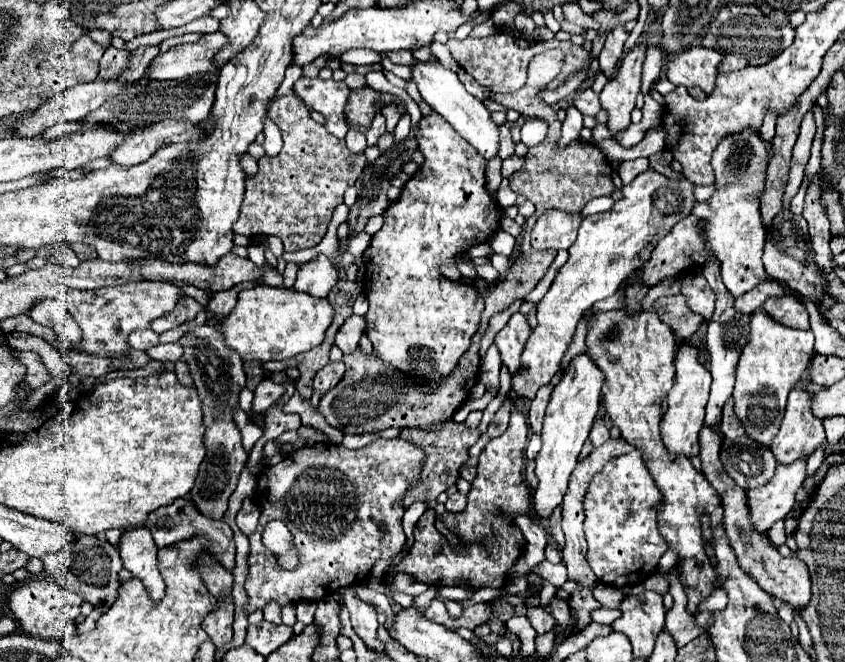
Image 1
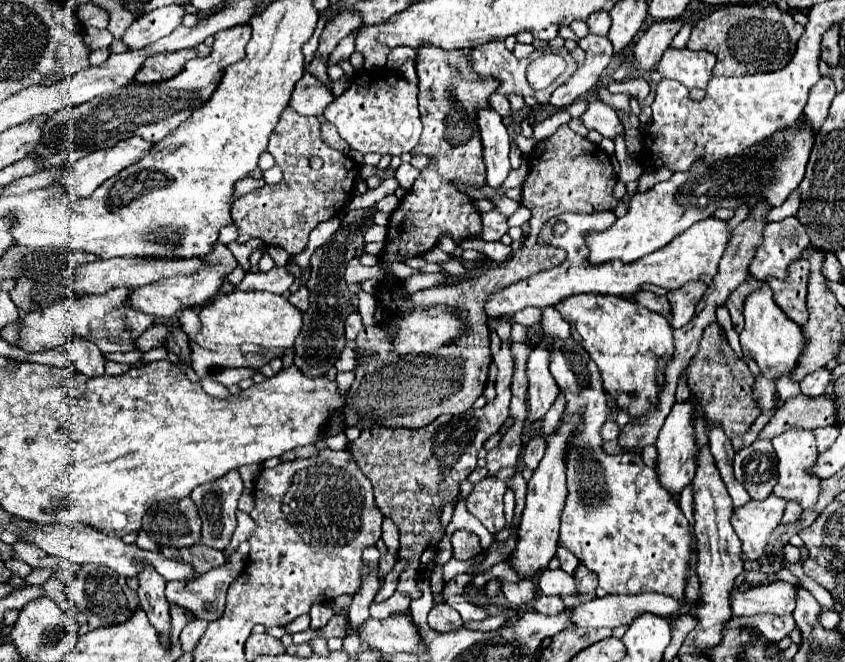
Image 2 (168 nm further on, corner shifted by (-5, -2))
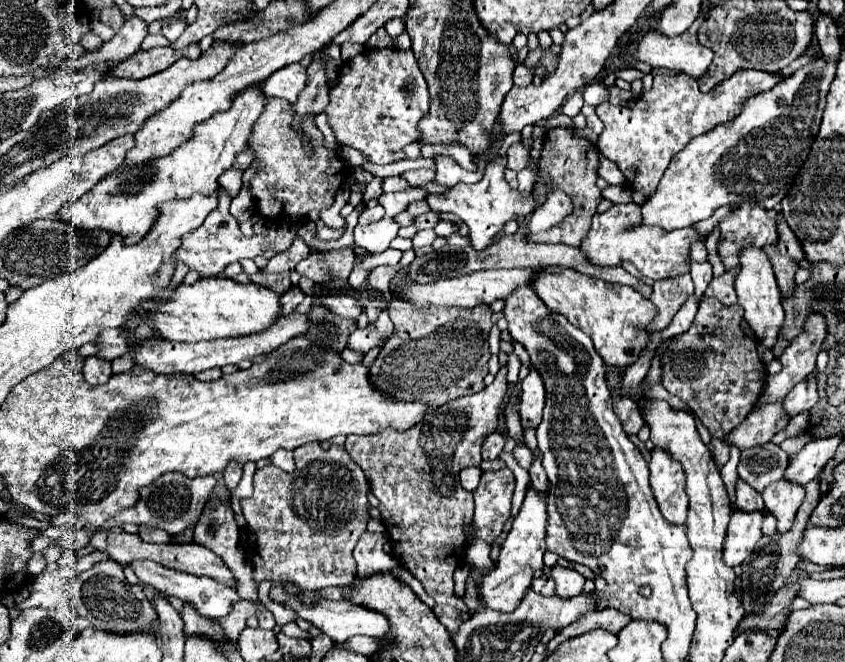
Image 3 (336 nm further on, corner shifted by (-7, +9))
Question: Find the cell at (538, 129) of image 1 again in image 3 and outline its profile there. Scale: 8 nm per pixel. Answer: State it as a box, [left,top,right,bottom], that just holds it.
[561,91,583,117]

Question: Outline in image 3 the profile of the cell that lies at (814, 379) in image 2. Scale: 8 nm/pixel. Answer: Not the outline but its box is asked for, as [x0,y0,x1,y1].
[783,379,819,417]

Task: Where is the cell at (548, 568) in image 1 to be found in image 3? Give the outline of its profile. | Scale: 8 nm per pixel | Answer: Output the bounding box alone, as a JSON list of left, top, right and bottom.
[551,567,585,599]

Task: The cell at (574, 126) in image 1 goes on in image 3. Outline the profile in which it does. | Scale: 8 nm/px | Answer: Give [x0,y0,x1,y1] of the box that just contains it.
[597,69,781,199]

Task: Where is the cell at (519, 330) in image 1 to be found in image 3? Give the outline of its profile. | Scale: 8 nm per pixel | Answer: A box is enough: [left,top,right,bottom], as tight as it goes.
[345,367,509,611]

